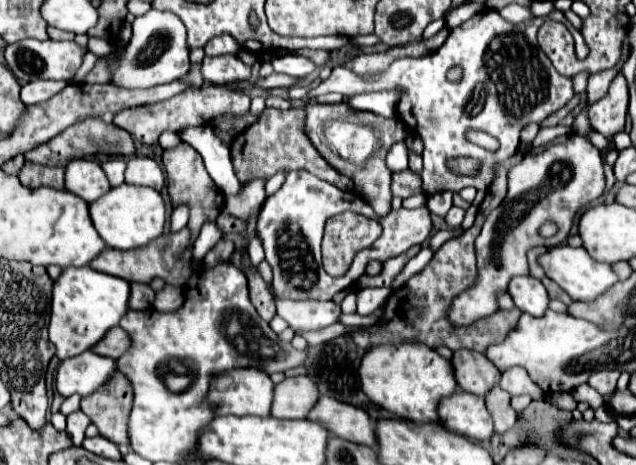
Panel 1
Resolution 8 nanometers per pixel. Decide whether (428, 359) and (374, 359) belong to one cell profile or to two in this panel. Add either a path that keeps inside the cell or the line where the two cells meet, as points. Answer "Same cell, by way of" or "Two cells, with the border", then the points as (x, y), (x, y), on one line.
Same cell, by way of (403, 353), (390, 360)

